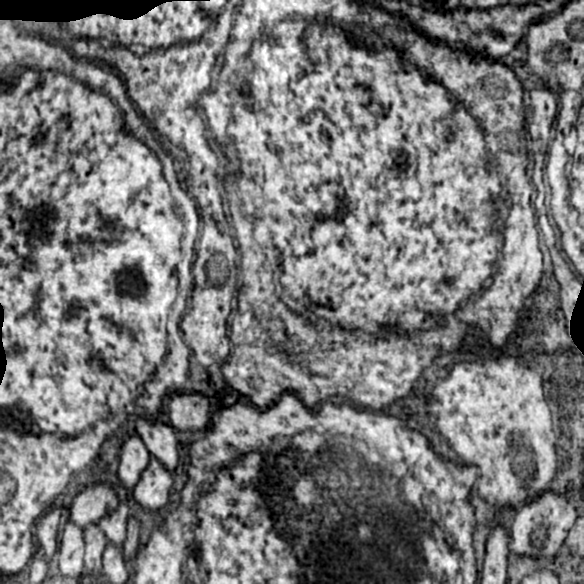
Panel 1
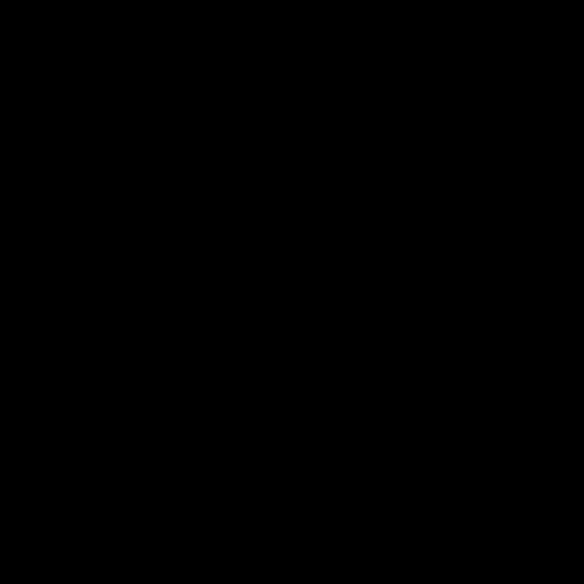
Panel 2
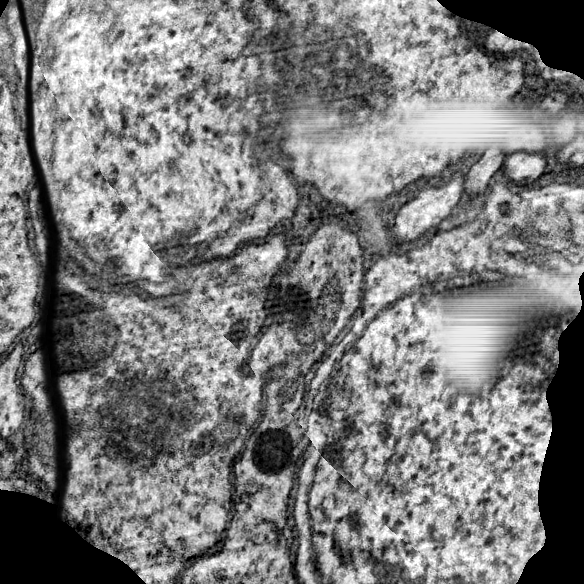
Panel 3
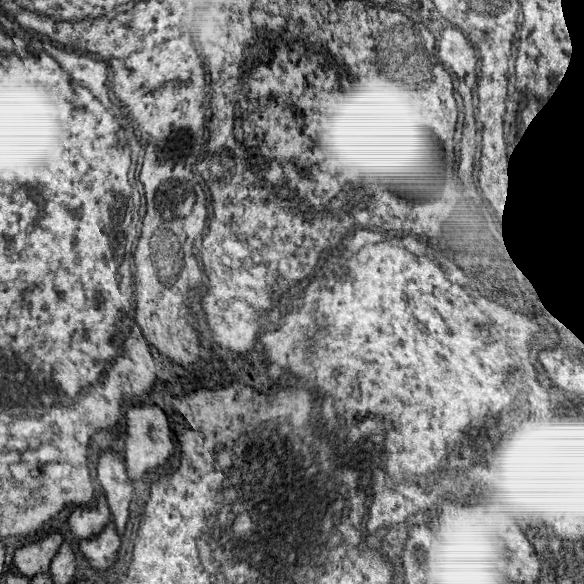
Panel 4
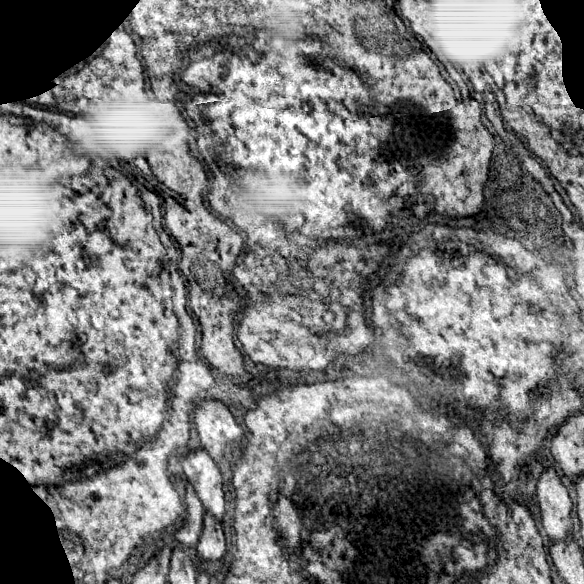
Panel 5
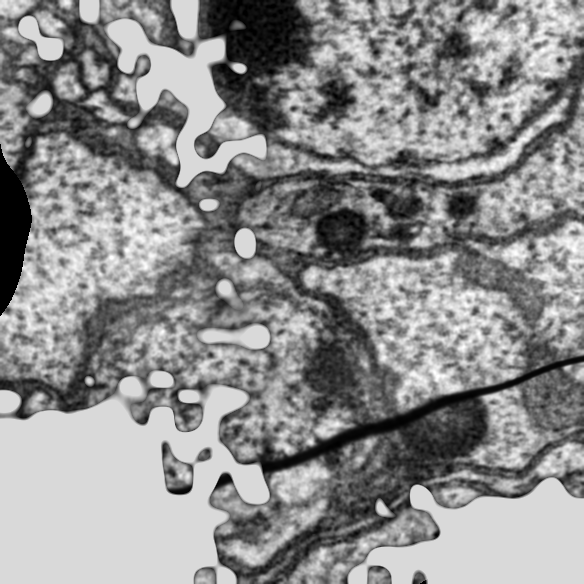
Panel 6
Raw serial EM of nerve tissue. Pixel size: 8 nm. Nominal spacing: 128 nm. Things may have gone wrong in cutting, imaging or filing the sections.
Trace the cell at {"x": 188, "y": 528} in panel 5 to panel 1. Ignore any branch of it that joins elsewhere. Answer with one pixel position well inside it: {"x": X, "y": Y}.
{"x": 135, "y": 459}

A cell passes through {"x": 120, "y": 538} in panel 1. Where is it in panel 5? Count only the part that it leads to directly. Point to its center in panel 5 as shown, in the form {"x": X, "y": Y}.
{"x": 183, "y": 572}

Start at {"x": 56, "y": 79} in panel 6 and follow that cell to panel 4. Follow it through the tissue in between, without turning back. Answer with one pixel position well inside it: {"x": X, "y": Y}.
{"x": 101, "y": 552}

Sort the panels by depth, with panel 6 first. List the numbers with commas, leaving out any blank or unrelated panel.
6, 3, 4, 5, 1

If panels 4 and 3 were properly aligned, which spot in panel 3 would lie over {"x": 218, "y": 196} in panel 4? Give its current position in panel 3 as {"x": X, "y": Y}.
{"x": 254, "y": 388}

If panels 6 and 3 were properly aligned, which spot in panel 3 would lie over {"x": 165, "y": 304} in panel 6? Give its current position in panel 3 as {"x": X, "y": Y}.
{"x": 296, "y": 112}

